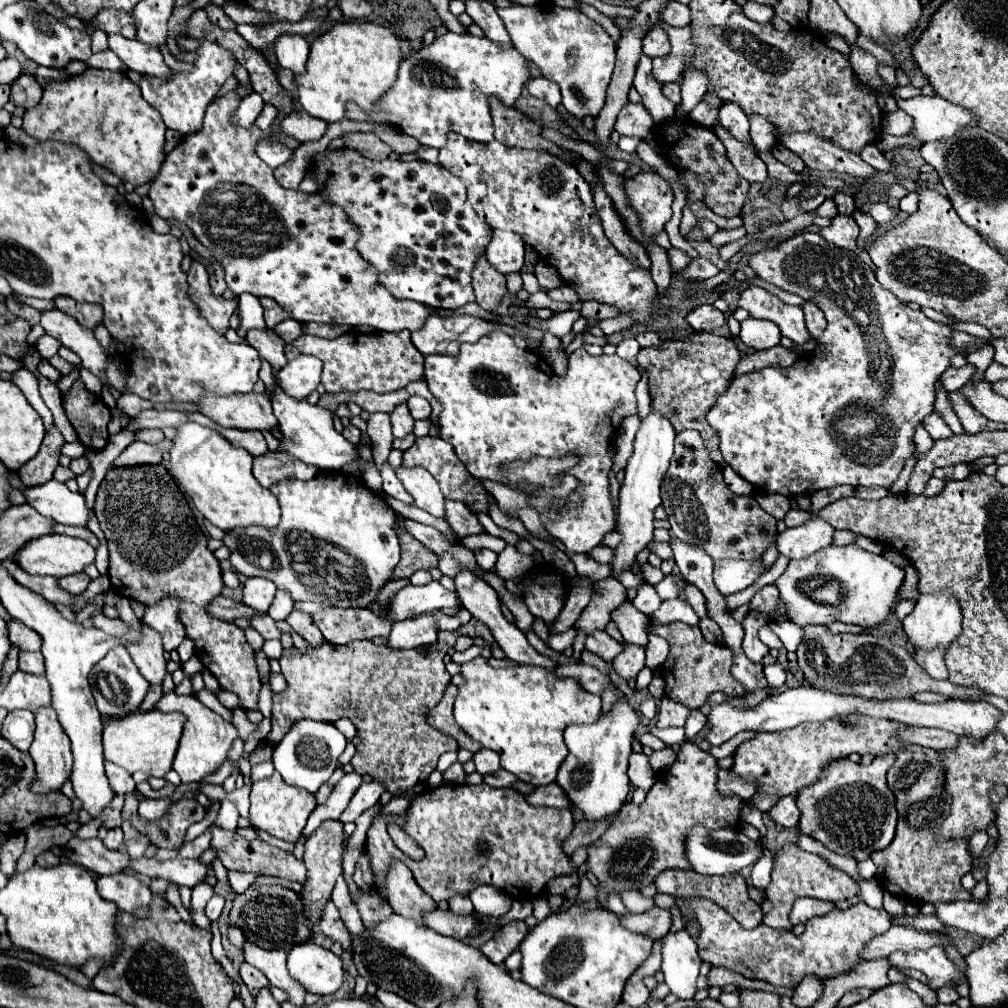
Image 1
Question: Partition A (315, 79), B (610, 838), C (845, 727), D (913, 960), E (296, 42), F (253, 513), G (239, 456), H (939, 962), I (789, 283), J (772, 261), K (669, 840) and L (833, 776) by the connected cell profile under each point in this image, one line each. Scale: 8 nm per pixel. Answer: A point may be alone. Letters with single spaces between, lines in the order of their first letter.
A
B K
C
D H
E
F G
I J
L

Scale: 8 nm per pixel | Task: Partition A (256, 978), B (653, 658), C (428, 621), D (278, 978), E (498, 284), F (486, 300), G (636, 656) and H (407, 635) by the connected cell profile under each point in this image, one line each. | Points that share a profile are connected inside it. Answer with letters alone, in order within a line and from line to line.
A
B
C H
D
E F
G

